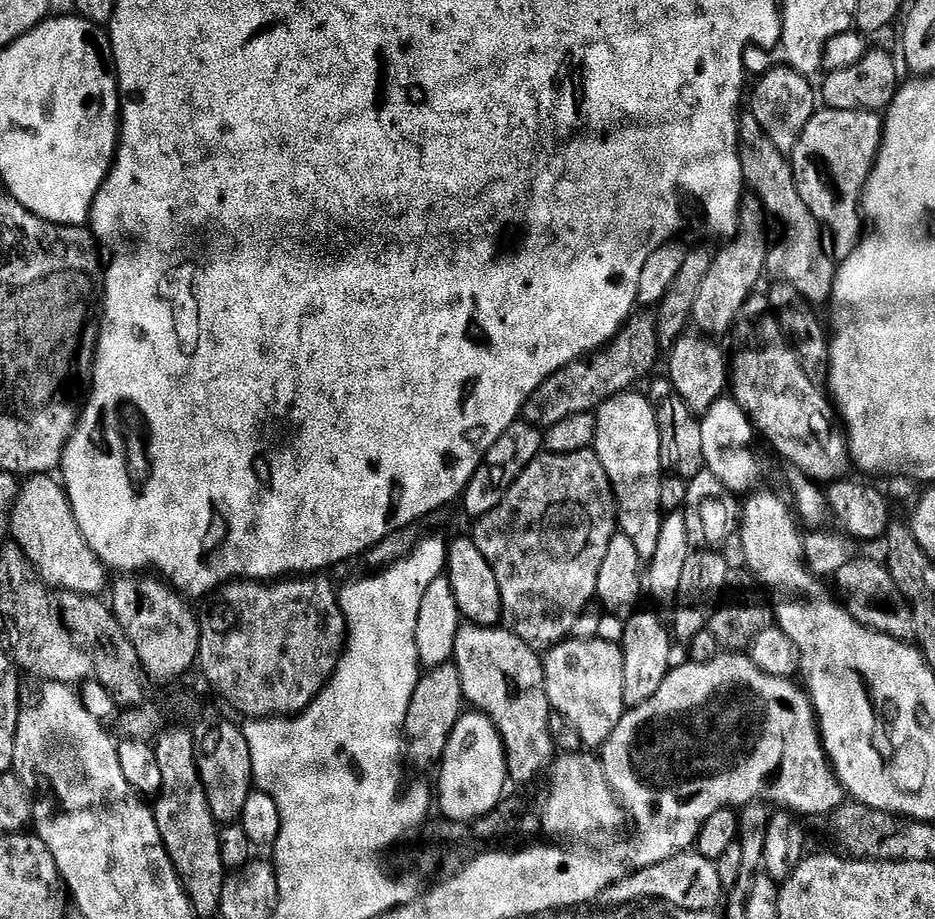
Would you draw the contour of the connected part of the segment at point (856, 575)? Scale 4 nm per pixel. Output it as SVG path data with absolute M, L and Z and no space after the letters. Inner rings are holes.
M857 558L847 562L846 566L834 575L835 591L843 606L862 626L875 632L886 634L895 640L912 642L916 639L914 614L898 586L894 586L894 578L890 578L887 567L876 560Z

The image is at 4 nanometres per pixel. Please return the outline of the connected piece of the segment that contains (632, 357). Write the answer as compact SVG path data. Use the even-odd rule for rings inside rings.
M648 310L633 311L620 333L603 348L550 374L550 378L546 378L546 382L542 382L542 386L538 386L534 394L530 394L524 404L522 418L538 429L547 430L550 426L558 426L562 418L570 418L570 414L595 413L610 398L639 385L636 383L643 376L651 377L659 356L661 359L655 315Z

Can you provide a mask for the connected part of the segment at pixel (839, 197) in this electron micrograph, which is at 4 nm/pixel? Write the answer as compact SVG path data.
M818 110L806 122L806 130L793 146L790 159L794 170L794 182L802 202L814 214L823 231L836 245L831 245L833 260L842 262L850 258L852 249L862 239L862 197L868 175L876 164L880 143L884 137L884 122L879 112L866 110Z

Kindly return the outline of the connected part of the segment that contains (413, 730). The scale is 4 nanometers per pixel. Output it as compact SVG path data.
M449 662L437 668L429 668L421 675L410 698L410 706L406 710L403 734L406 741L406 756L409 761L412 759L414 767L435 769L439 765L444 759L446 742L465 708L462 678L455 663Z

